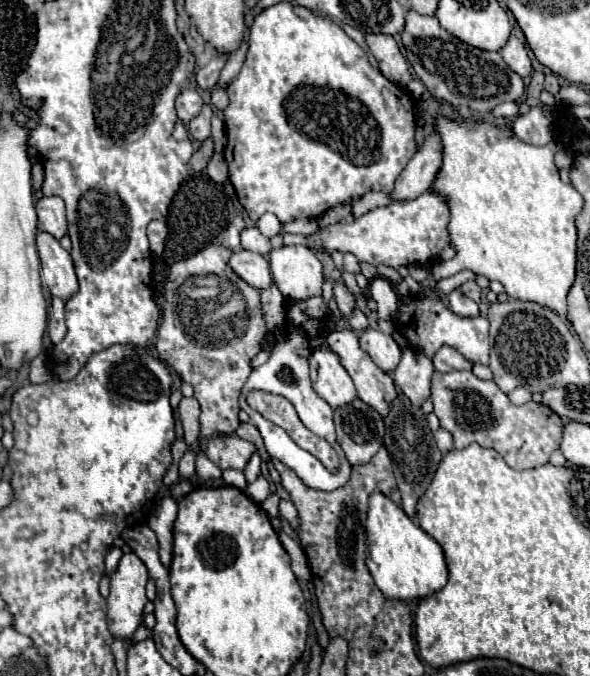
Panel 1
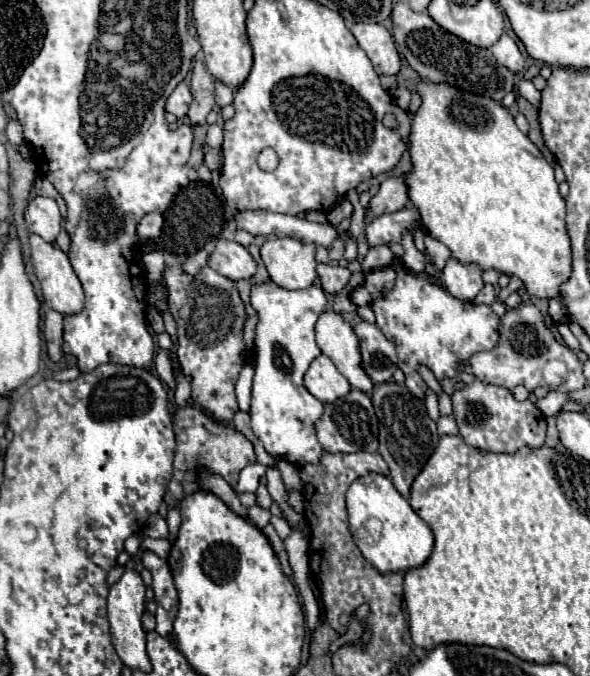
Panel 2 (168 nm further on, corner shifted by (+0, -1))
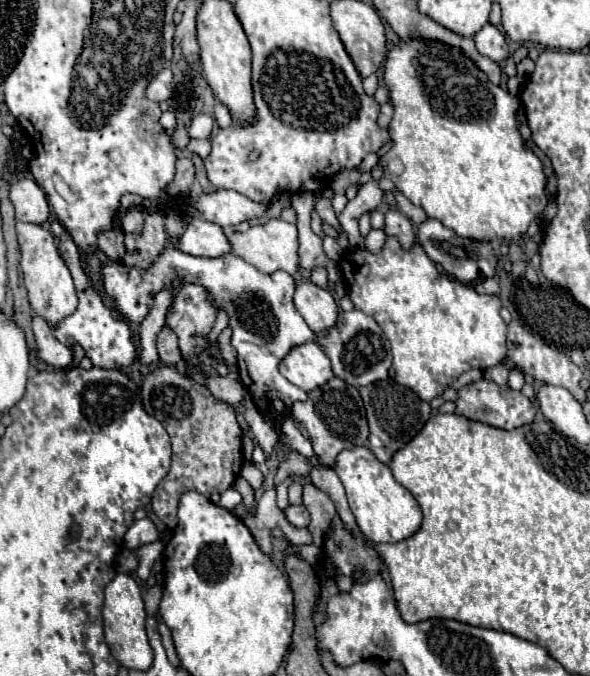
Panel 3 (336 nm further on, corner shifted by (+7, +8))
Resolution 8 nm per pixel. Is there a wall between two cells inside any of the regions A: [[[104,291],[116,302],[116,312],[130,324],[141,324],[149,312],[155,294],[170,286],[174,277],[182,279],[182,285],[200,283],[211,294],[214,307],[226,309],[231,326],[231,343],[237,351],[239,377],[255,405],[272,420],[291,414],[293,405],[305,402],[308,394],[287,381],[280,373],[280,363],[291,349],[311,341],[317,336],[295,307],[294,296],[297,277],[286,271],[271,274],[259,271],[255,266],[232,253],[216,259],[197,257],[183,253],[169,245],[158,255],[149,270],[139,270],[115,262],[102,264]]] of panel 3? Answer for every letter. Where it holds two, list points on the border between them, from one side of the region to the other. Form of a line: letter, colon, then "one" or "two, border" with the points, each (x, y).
A: one

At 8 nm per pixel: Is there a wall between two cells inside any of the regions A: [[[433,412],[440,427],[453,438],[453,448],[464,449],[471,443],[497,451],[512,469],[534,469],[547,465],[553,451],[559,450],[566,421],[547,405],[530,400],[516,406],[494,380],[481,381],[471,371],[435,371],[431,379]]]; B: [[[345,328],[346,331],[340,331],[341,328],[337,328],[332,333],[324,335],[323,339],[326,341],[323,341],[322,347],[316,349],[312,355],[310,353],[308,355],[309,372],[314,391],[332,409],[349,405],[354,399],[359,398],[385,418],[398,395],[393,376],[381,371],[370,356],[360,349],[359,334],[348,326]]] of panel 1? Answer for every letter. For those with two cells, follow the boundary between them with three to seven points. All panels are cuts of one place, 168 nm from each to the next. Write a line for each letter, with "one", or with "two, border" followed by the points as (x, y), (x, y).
A: one
B: two, border (323, 344), (328, 345), (339, 356), (341, 365), (353, 382), (357, 397)

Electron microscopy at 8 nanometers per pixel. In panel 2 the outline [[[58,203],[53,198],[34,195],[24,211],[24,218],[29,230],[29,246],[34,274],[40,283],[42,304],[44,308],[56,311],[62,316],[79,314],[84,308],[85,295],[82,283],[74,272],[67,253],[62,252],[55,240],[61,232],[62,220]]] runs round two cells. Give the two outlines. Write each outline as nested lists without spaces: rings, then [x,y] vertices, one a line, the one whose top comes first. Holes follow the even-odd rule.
[[[34,195],[24,211],[29,233],[37,234],[46,242],[55,243],[61,232],[62,220],[58,203],[53,198]]]
[[[29,233],[29,246],[31,246],[34,274],[40,283],[40,295],[44,308],[56,311],[62,316],[79,314],[84,308],[85,295],[82,283],[70,265],[67,253],[62,252],[57,245],[46,242],[34,233]]]

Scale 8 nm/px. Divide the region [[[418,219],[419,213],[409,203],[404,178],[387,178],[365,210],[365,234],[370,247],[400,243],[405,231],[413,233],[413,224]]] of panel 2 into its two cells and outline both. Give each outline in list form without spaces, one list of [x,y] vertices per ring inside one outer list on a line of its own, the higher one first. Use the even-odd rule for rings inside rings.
[[[387,178],[380,184],[377,194],[372,196],[370,206],[365,210],[364,222],[372,223],[377,216],[403,210],[409,204],[404,178]]]
[[[410,204],[403,210],[377,216],[372,223],[365,224],[365,234],[370,247],[391,242],[400,243],[405,231],[413,233],[413,224],[418,219],[419,213]]]

